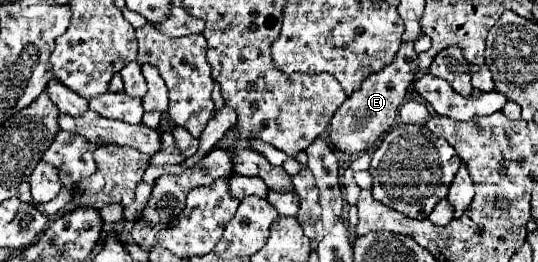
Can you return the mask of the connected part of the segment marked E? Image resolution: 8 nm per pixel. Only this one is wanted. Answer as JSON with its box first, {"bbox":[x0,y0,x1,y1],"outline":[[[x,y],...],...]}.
{"bbox":[329,41,419,153],"outline":[[[405,41],[401,43],[393,63],[385,65],[377,73],[371,73],[361,83],[361,87],[353,95],[349,95],[343,101],[343,105],[337,109],[329,127],[329,145],[333,145],[333,149],[343,153],[361,153],[373,149],[379,143],[379,137],[383,137],[395,123],[399,107],[405,101],[409,85],[417,79],[417,73],[419,73],[419,63],[417,63],[417,53],[413,49],[413,41]]]}

